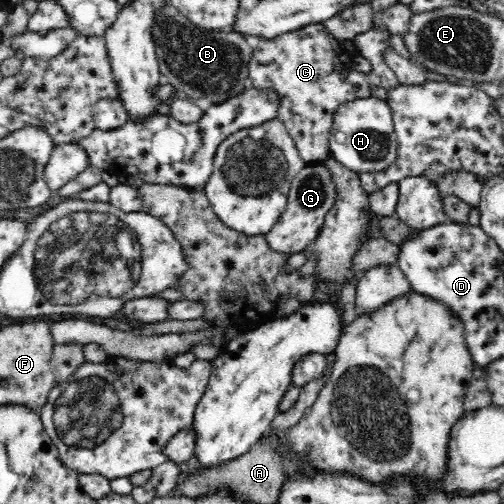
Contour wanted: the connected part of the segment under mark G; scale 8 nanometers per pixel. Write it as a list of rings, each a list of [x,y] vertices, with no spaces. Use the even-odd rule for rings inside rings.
[[[321,163],[308,164],[291,180],[286,210],[276,224],[265,234],[272,250],[296,254],[306,250],[315,242],[322,230],[326,215],[332,210],[337,197],[337,188],[331,172]]]

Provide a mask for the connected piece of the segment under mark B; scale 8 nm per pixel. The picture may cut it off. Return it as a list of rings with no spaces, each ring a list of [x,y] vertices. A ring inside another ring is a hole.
[[[165,5],[156,18],[153,36],[159,59],[159,82],[171,84],[175,97],[226,102],[250,86],[249,63],[253,49],[248,45],[246,36],[230,29],[218,31],[198,27],[174,6]]]

